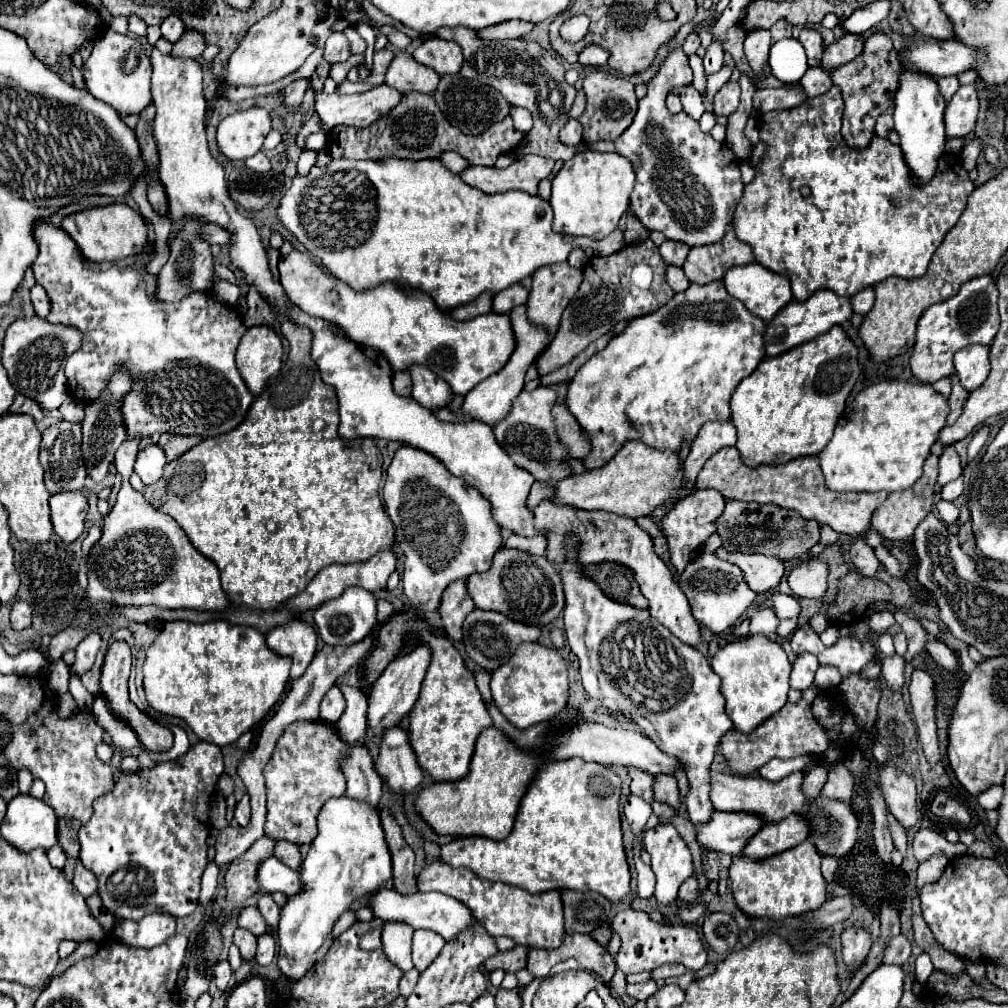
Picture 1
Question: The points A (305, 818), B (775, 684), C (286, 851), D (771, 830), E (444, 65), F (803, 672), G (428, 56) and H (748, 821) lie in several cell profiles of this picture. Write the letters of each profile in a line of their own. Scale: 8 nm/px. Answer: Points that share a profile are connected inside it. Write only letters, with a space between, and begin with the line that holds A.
A
B
C
D
E G
F
H

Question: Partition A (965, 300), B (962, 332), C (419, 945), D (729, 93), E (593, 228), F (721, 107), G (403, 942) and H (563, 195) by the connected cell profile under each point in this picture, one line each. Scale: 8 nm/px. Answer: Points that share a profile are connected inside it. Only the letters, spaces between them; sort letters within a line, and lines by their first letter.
A B
C
D F
E H
G

